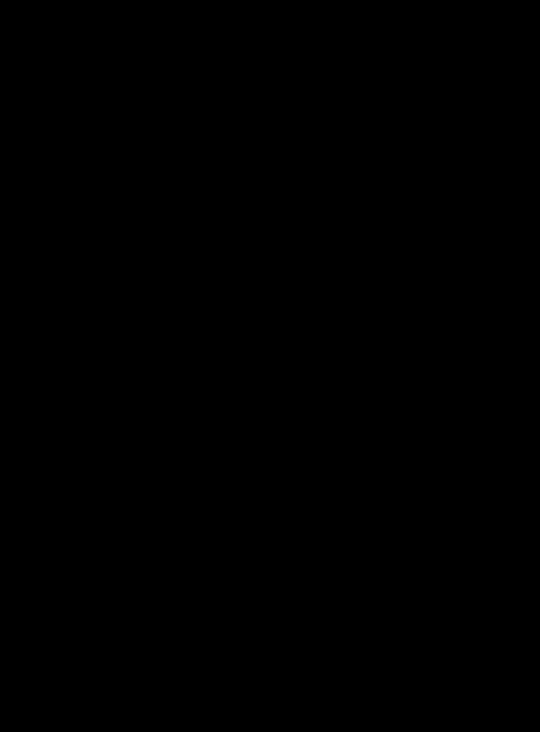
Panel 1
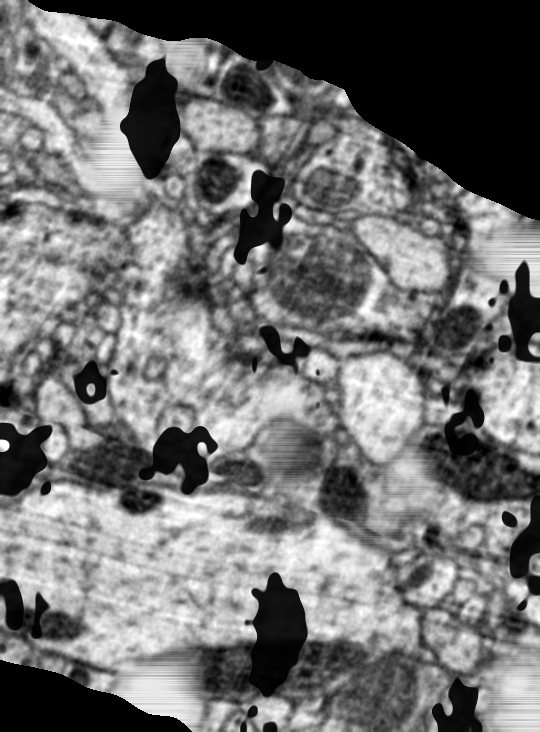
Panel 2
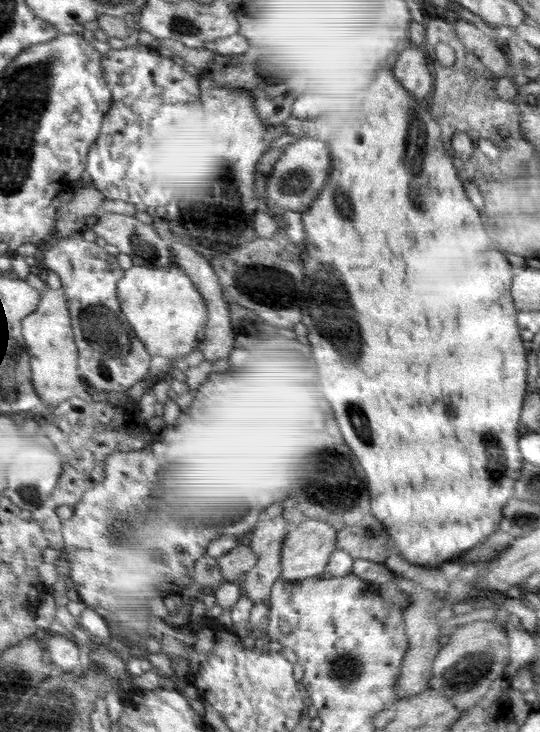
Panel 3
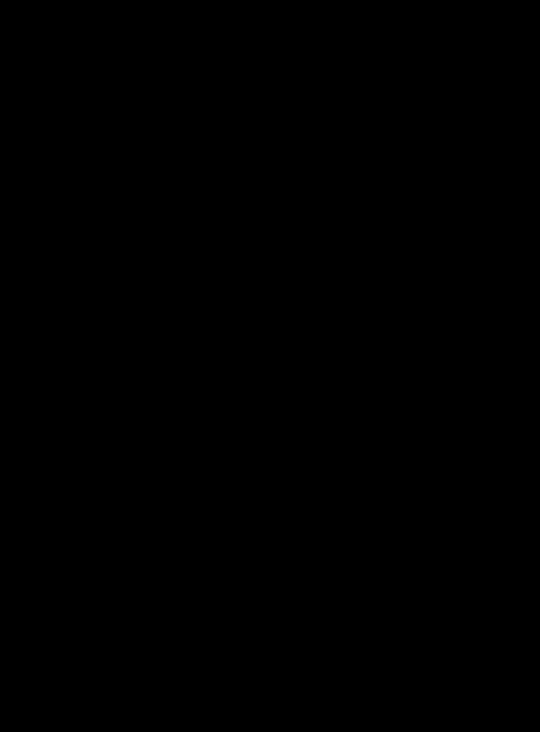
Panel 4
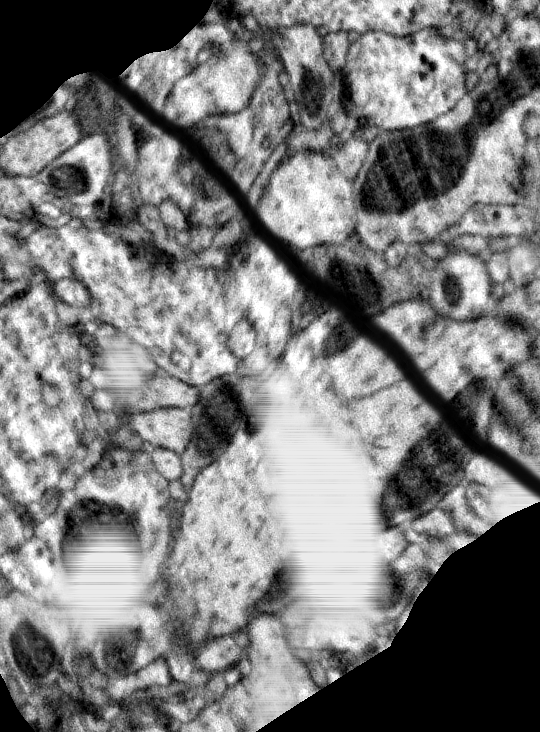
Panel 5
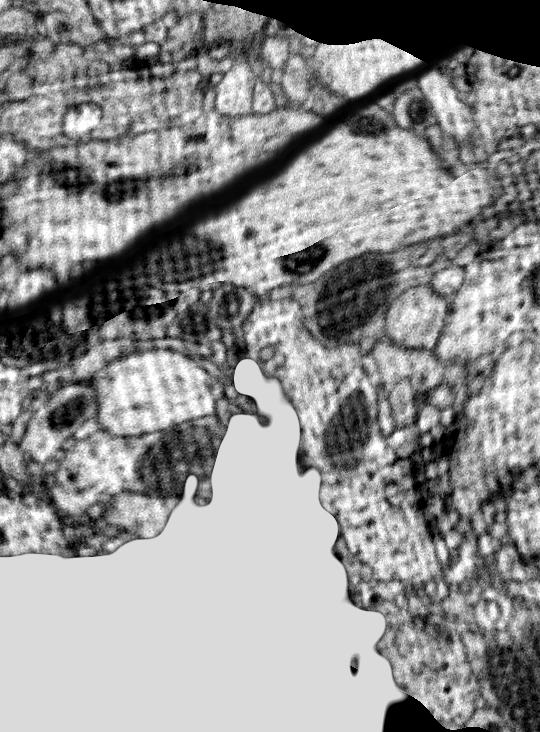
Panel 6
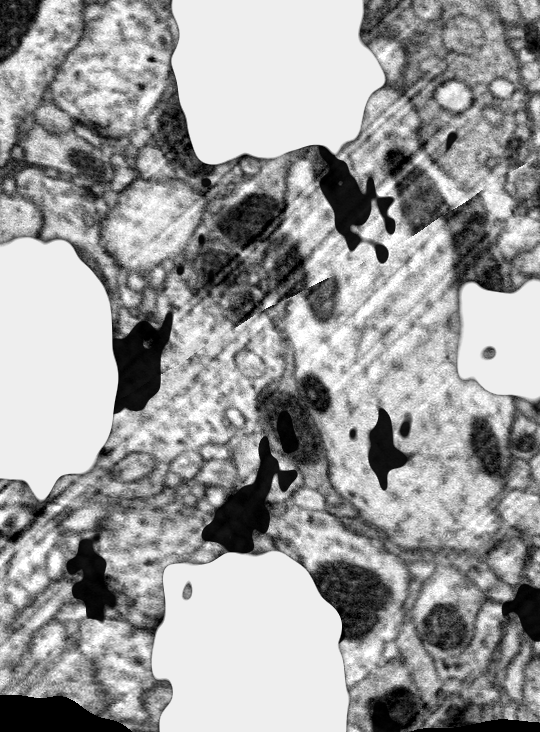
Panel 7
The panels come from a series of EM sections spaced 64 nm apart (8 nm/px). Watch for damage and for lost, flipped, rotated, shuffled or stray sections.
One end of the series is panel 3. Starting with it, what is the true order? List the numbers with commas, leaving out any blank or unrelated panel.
3, 6, 7, 5, 2

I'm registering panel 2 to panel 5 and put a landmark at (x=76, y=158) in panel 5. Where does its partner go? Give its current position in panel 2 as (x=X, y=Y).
(x=236, y=166)

